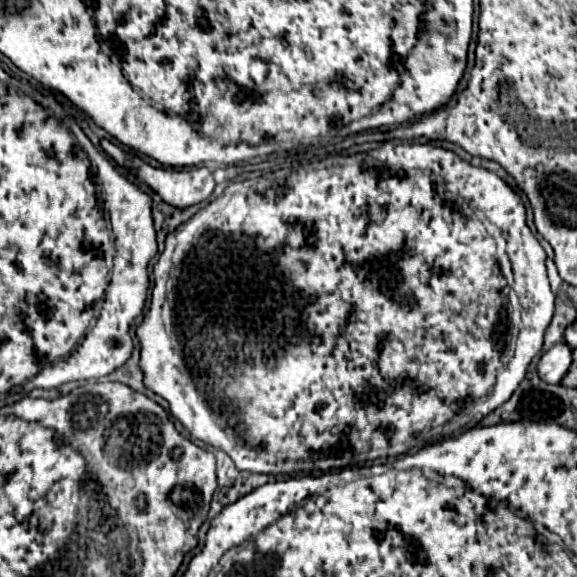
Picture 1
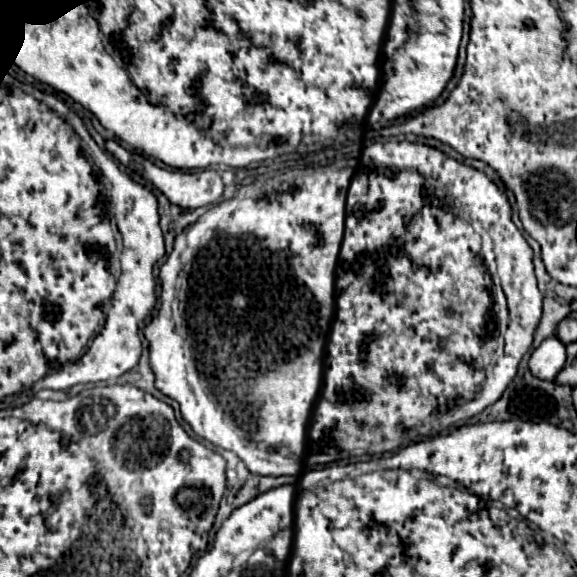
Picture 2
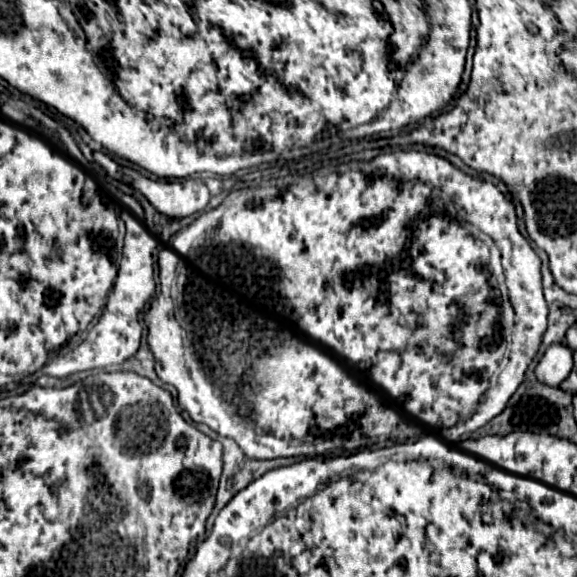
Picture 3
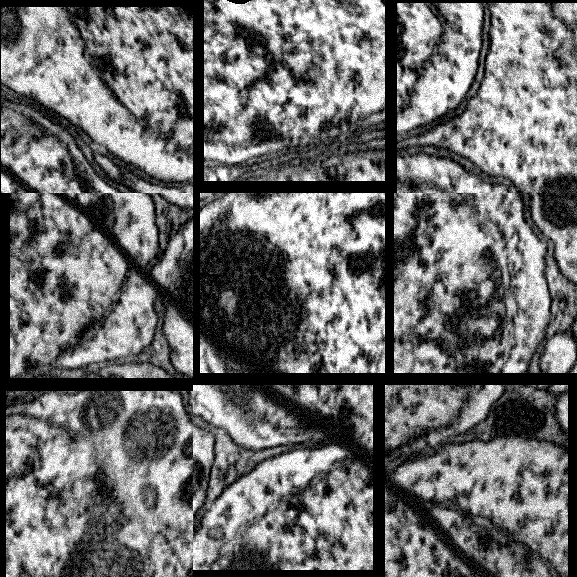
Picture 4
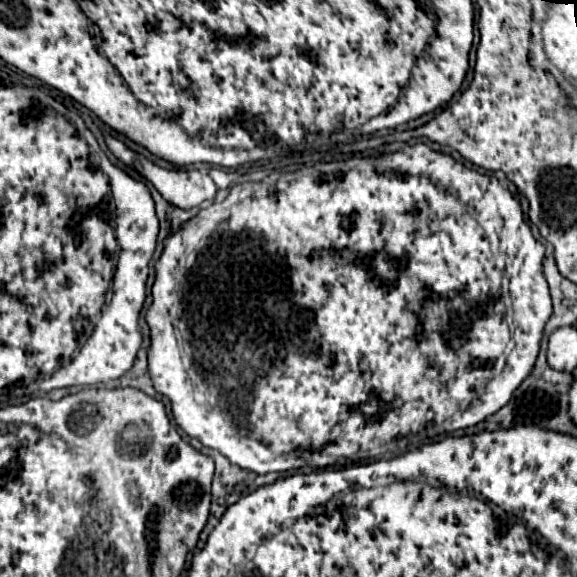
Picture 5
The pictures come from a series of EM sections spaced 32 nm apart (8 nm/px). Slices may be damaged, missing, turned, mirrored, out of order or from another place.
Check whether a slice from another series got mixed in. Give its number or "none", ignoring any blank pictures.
none

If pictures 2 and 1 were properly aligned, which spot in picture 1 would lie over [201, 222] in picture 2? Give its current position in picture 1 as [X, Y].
[193, 221]

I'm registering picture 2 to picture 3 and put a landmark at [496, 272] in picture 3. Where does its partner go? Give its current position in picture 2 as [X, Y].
[487, 260]

